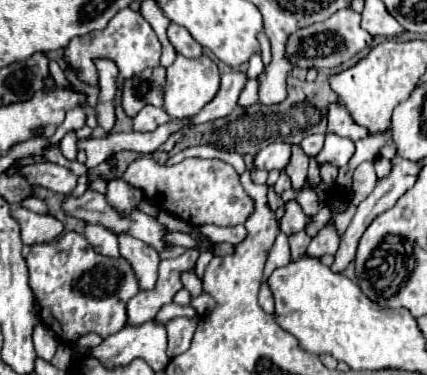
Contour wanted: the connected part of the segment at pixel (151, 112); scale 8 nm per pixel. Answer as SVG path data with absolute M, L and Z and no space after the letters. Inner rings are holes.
M143 107L135 117L133 117L133 131L155 131L159 125L167 123L171 117L163 107Z

